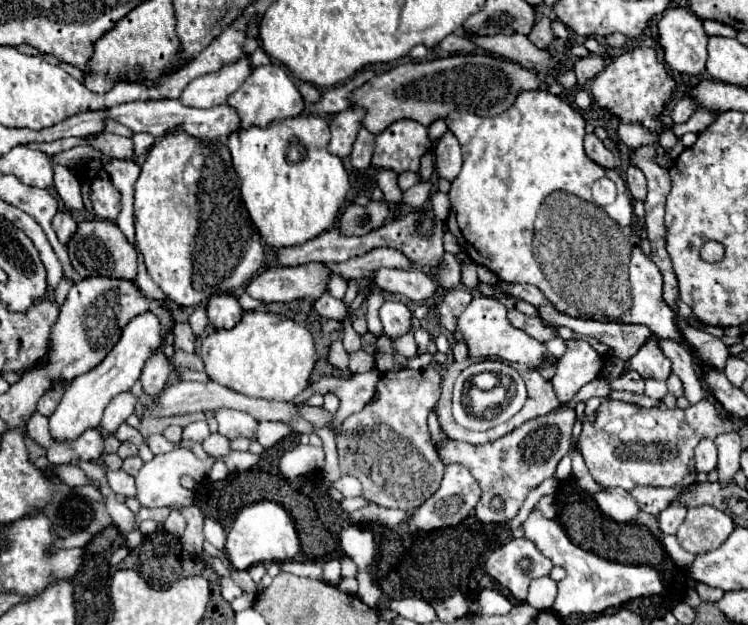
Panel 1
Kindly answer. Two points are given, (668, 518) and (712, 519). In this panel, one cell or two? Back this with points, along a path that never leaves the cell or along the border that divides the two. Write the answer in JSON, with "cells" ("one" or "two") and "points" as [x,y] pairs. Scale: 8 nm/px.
{"cells":"two","points":[[676,535],[679,526],[683,523],[683,520],[685,520],[686,518],[689,508]]}

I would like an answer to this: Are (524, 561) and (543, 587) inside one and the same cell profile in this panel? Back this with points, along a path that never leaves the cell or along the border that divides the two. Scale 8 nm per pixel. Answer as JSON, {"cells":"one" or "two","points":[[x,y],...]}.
{"cells":"two","points":[[521,603],[527,597],[527,592],[530,583],[535,578],[540,578],[549,575]]}

